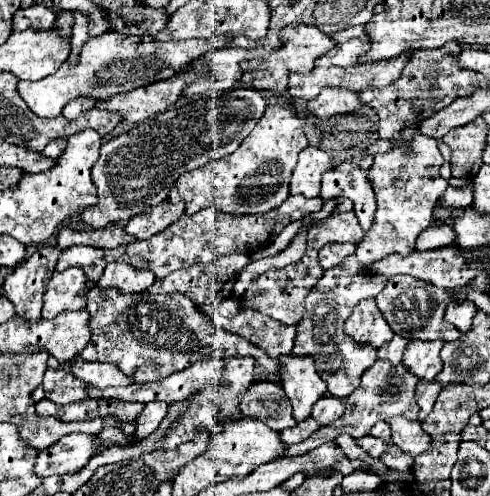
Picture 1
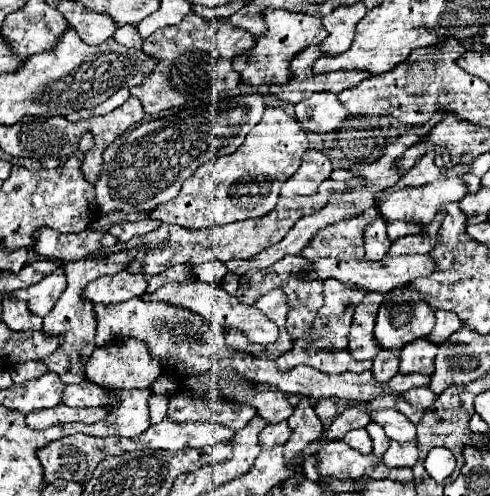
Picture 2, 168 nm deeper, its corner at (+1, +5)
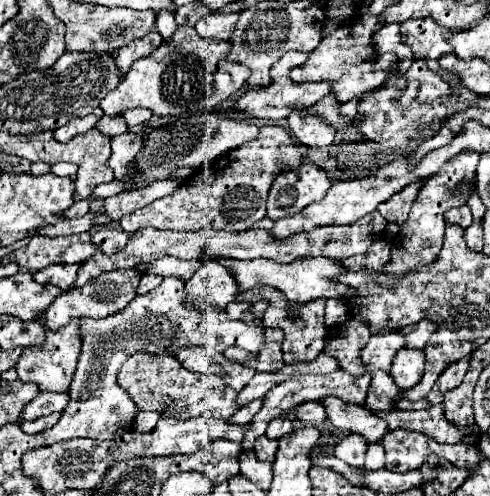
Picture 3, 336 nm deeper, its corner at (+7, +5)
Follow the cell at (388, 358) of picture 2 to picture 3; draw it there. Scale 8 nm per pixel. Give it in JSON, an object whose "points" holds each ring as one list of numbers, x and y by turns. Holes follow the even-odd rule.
{"points":[[374,371,372,373,372,385,368,389,368,399,366,407,378,415,380,411,390,411,396,405,396,395,400,389,396,389,396,383,392,381,390,373,384,371]]}

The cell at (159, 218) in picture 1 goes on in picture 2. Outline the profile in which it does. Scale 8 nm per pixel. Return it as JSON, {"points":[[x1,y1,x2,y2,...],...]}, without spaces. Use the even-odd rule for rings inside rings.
{"points":[[146,215,146,217,140,219,140,221,122,221,122,223,118,223,118,225,112,225,108,231,110,231,112,235,116,235,118,241,124,243,124,241,128,241,128,239,132,239,132,237,140,237,140,235,146,235,146,233,158,229,158,225,160,225,160,221,154,221,154,219,150,219,150,217]]}

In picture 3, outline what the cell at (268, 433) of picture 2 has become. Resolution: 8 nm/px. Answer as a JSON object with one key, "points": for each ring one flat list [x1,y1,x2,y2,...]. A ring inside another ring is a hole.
{"points":[[258,437,256,439,256,443,254,443,254,453,256,453,256,457,260,459,260,461,274,461,274,457,276,457,276,451,278,451,278,443,276,441,272,441,272,439,268,439,268,437]]}

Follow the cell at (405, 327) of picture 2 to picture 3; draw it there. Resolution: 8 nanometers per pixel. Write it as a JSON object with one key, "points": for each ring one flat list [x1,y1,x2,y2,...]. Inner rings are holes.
{"points":[[384,331,380,335,372,335,368,345,362,349,360,357,368,373,372,371,388,371,398,349,404,347,404,335,398,331]]}

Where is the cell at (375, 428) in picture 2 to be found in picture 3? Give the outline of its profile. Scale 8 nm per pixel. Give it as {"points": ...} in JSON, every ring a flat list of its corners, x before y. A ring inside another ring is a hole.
{"points":[[372,443,368,445,368,451,366,451,366,465,364,465,368,471,376,471,376,469,382,469,384,467,384,447,380,443]]}

